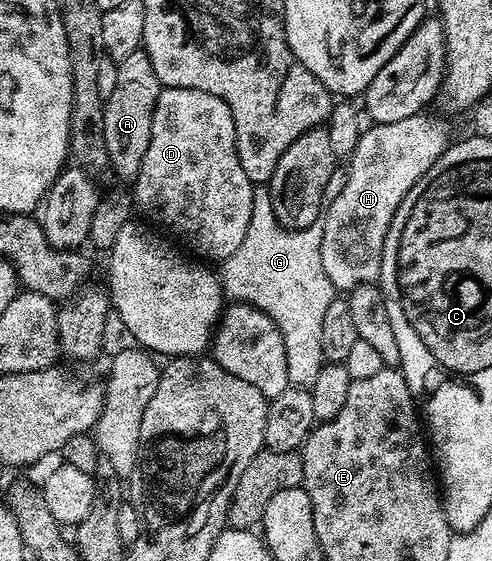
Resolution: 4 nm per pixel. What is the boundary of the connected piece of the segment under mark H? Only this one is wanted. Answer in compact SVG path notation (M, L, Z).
M430 114L367 127L358 139L356 150L348 157L350 165L344 168L344 190L329 201L320 220L320 260L336 290L349 290L377 281L384 238L400 202L404 202L404 194L416 186L418 179L451 143L452 135L445 122L426 115Z

